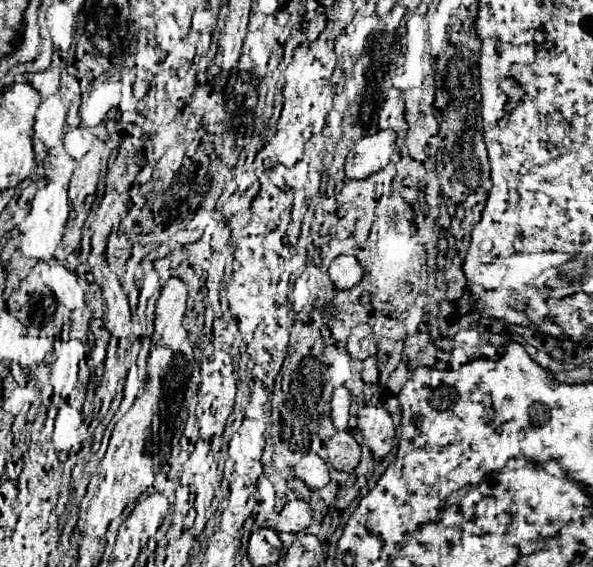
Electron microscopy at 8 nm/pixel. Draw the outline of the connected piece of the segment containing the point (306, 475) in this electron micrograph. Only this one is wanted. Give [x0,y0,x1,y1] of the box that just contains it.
[295,452,329,488]

